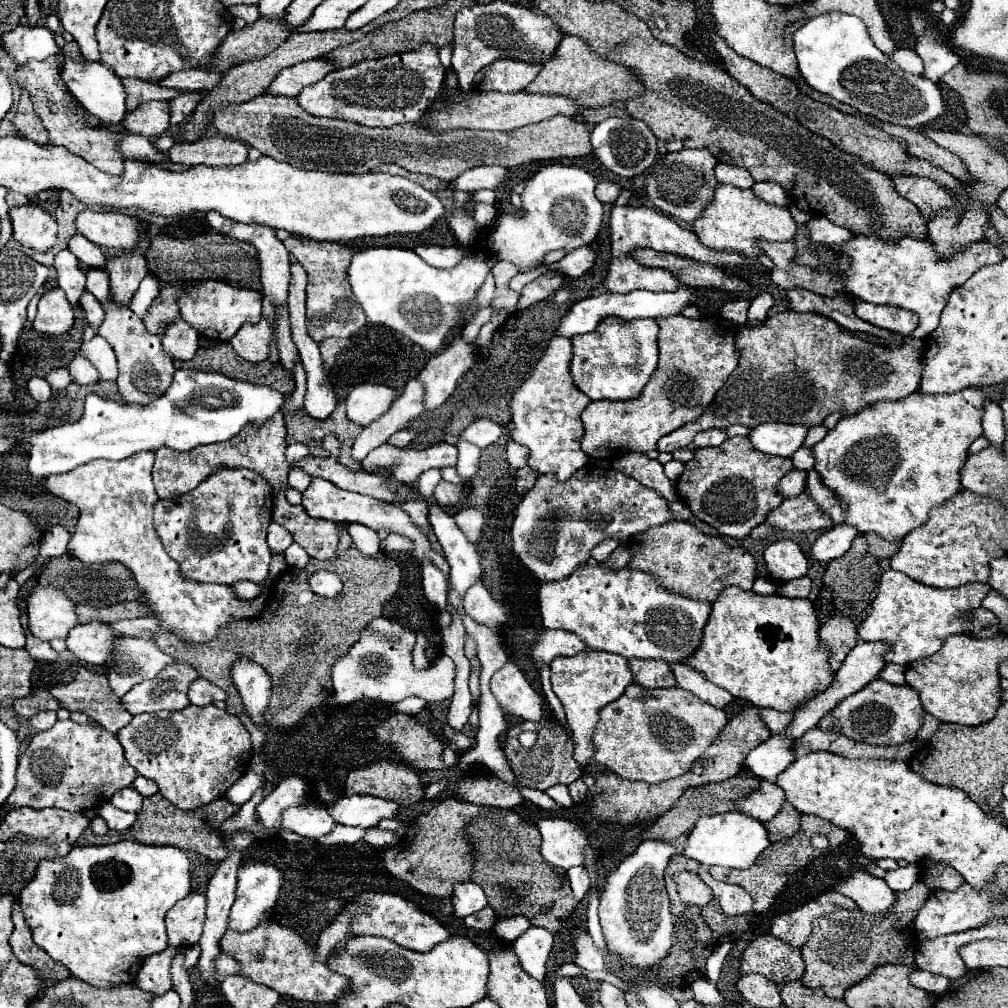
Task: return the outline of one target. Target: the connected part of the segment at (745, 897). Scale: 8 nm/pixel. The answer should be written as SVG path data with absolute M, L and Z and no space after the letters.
M704 866L698 868L698 876L712 888L712 894L720 902L720 908L724 914L740 916L740 914L746 914L752 910L752 898L744 888L714 880Z

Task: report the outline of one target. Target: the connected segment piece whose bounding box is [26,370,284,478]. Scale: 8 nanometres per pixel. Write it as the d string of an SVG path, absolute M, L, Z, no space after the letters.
M176 370L172 384L168 390L150 402L148 406L136 406L136 404L118 404L114 400L104 400L96 394L86 396L86 412L84 416L74 424L60 424L52 426L40 432L26 432L26 440L30 442L30 460L28 470L34 478L48 478L50 474L64 474L74 470L80 464L92 462L96 458L106 460L124 460L132 454L138 454L142 450L158 450L162 446L168 446L172 450L190 450L200 444L212 444L212 442L224 442L236 436L240 430L244 430L248 424L264 424L274 416L274 412L282 404L282 392L276 392L268 386L256 386L250 382L236 382L224 374L212 374L212 372L198 372L198 370Z

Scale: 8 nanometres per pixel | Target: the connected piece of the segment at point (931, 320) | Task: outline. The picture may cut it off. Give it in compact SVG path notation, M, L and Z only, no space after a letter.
M875 235L852 236L848 242L830 244L830 250L850 260L850 270L846 270L844 276L844 288L850 294L854 294L864 302L892 304L916 312L920 316L920 328L912 334L916 338L926 338L936 330L948 294L956 286L964 284L978 268L996 264L1004 258L998 246L980 240L972 242L964 250L958 250L952 258L942 260L936 254L930 238L910 238L910 236L902 236L898 240L882 240Z

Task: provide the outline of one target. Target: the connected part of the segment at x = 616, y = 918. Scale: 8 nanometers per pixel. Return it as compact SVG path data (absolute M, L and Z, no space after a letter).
M644 840L608 878L600 894L598 916L608 942L608 952L616 954L632 968L650 970L672 946L672 914L664 888L664 872L676 848L664 840Z

